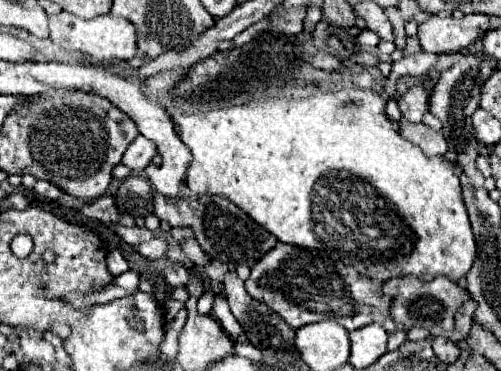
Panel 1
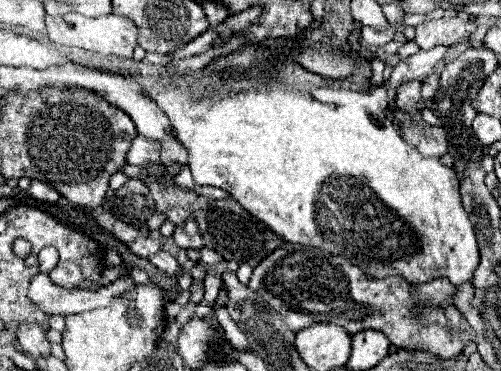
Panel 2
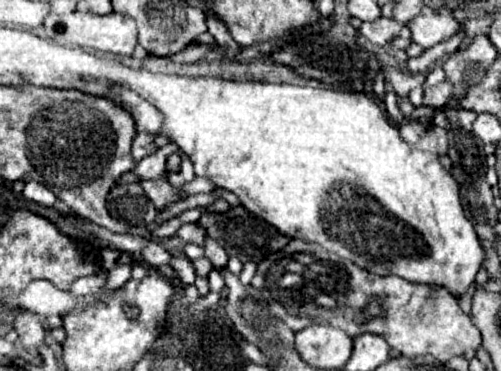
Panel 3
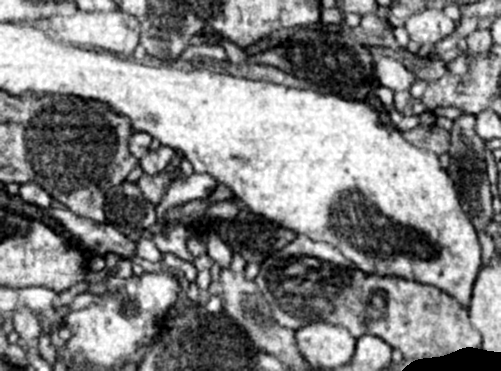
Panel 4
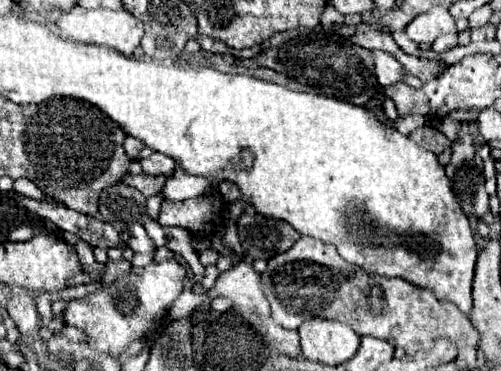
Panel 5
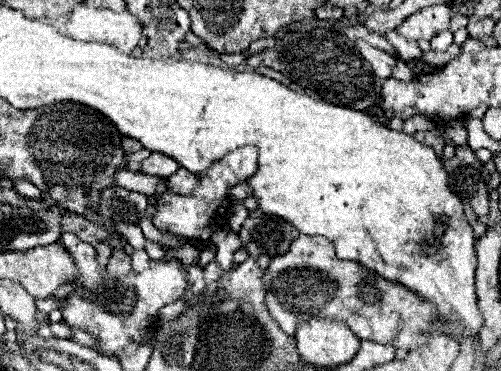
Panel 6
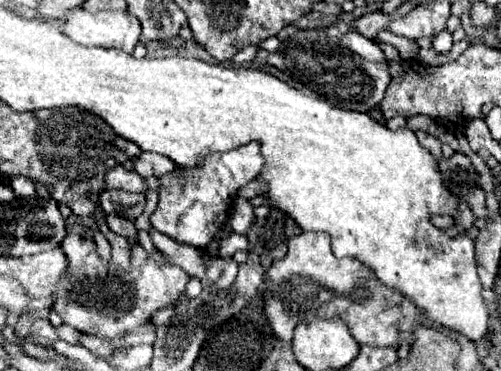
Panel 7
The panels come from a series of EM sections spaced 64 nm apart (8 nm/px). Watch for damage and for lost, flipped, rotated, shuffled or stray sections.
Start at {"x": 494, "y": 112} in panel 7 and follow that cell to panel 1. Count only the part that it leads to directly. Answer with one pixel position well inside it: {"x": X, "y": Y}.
{"x": 489, "y": 130}

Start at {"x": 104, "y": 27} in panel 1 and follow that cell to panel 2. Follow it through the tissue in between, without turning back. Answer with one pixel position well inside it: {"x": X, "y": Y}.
{"x": 110, "y": 35}

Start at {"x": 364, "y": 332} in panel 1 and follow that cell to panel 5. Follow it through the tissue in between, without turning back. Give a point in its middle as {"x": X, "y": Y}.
{"x": 373, "y": 352}

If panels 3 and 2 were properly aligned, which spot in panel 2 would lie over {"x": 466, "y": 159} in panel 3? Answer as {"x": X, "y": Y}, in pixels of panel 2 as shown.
{"x": 466, "y": 159}

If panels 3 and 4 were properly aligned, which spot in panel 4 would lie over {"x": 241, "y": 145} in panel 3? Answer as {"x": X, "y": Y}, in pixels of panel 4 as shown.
{"x": 241, "y": 145}

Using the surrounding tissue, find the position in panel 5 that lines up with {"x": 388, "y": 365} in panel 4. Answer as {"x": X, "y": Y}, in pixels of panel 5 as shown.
{"x": 389, "y": 364}

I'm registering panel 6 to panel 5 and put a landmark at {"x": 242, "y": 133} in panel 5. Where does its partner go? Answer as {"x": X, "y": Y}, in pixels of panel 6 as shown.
{"x": 244, "y": 132}

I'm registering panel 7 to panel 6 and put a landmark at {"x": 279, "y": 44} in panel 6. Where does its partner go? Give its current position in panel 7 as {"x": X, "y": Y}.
{"x": 278, "y": 43}

